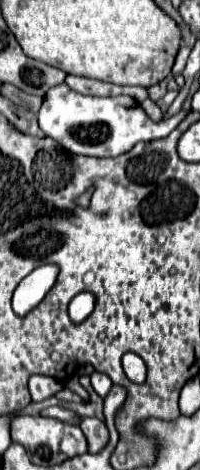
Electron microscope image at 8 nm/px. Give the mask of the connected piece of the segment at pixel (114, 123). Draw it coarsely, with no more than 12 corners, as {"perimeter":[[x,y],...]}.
{"perimeter":[[47,91],[39,129],[69,153],[117,157],[167,137],[127,95]]}

